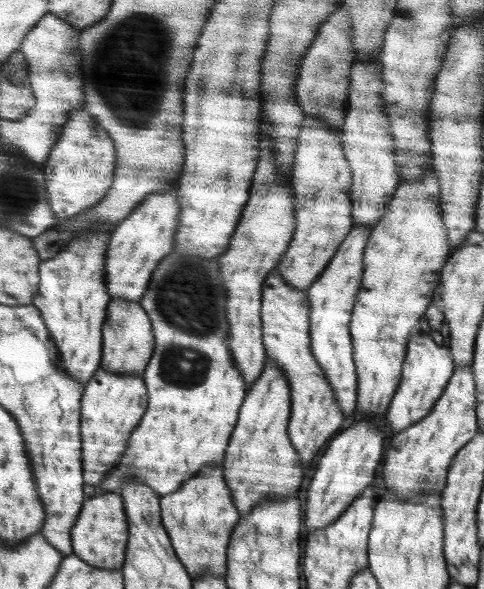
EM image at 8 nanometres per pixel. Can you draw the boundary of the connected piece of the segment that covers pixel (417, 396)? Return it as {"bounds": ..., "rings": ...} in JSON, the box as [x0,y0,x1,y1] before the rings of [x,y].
{"bounds":[385,332,456,434],"rings":[[[420,332],[408,342],[409,362],[405,362],[405,382],[400,382],[401,390],[396,391],[393,406],[389,406],[385,416],[385,420],[389,422],[389,434],[399,433],[417,424],[417,421],[424,420],[443,396],[455,374],[456,361],[452,359],[450,349],[443,344],[435,344],[431,340],[433,335]]]}

